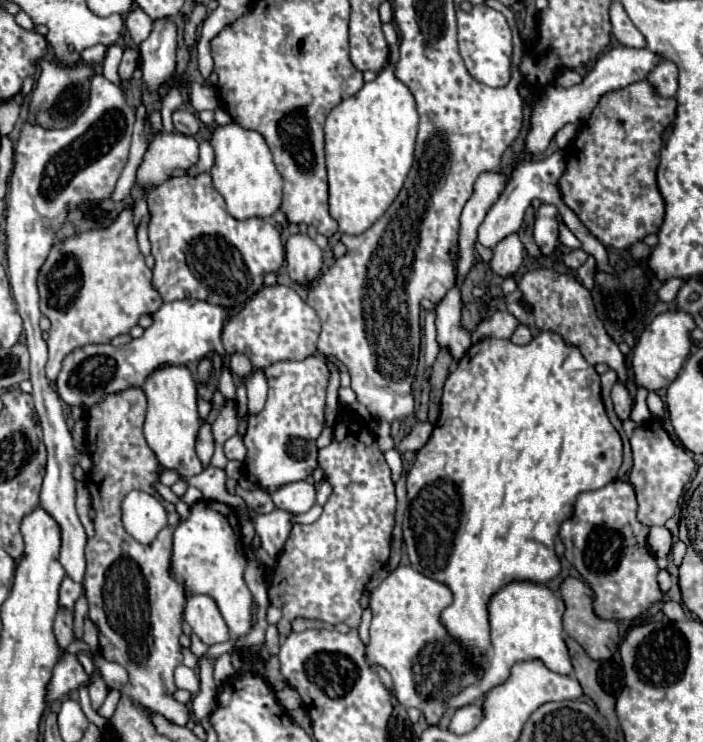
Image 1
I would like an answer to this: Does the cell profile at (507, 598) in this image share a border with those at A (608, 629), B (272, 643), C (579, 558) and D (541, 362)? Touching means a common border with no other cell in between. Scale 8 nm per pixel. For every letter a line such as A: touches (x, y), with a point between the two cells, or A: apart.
A: touches (563, 613)
B: apart
C: apart
D: touches (488, 613)

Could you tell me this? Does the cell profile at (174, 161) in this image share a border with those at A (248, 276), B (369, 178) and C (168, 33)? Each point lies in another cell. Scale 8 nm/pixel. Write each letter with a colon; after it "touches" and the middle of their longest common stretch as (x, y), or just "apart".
A: touches (162, 182)
B: apart
C: apart

